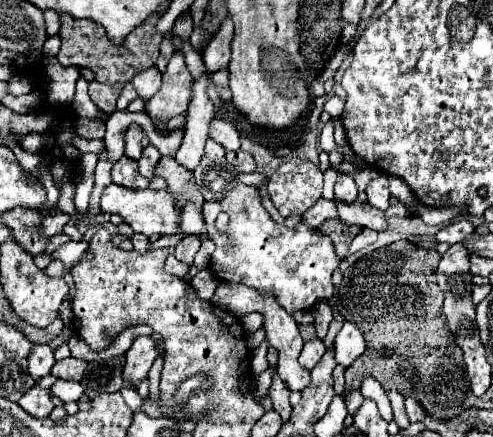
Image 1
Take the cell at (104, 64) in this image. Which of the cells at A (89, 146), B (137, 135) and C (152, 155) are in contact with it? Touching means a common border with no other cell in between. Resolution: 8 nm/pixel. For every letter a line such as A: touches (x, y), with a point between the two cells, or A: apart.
A: apart
B: apart
C: apart

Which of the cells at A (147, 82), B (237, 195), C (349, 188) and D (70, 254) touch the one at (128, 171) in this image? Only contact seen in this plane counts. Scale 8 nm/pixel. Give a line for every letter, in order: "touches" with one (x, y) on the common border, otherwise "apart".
A: apart
B: apart
C: apart
D: apart

